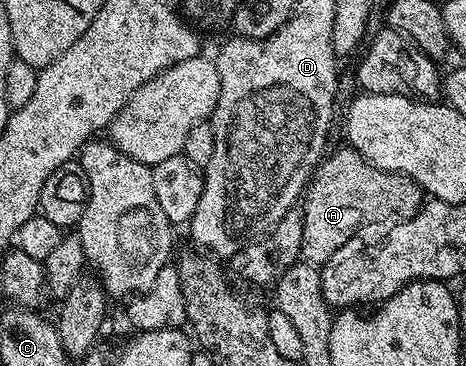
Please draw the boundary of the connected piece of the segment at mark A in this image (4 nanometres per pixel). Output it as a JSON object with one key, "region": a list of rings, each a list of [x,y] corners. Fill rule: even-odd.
{"region":[[[343,148],[329,153],[312,172],[302,194],[302,240],[300,252],[303,261],[323,264],[332,254],[345,249],[344,245],[363,226],[375,222],[393,224],[414,217],[426,202],[426,195],[413,178],[379,170],[365,162],[357,150]]]}

